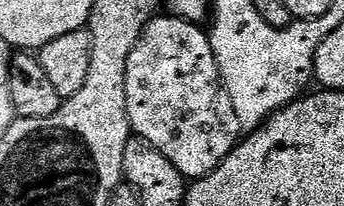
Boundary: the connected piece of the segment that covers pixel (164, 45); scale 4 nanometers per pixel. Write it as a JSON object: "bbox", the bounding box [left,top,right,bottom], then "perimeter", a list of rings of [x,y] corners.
{"bbox":[127,16,241,179],"perimeter":[[[166,16],[152,17],[127,60],[127,118],[132,134],[161,151],[184,179],[207,177],[235,150],[241,130],[223,92],[210,36],[198,24]]]}

